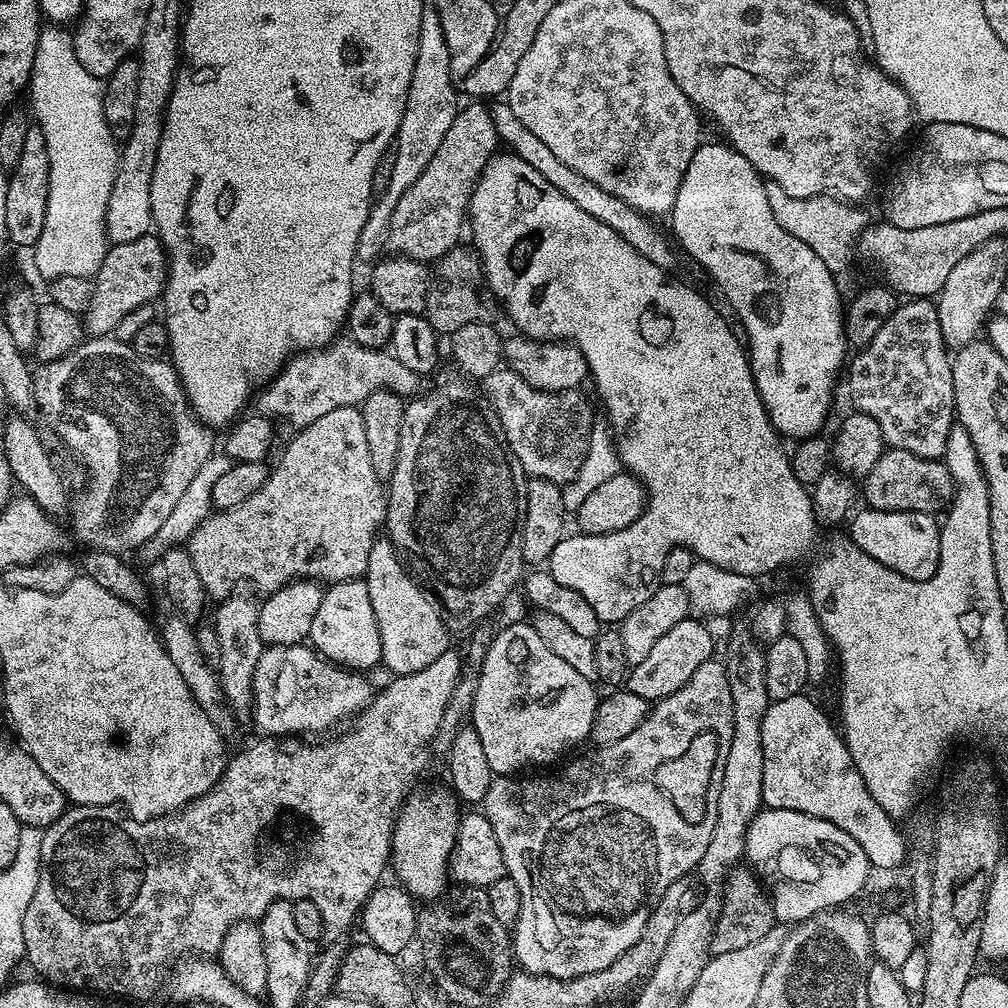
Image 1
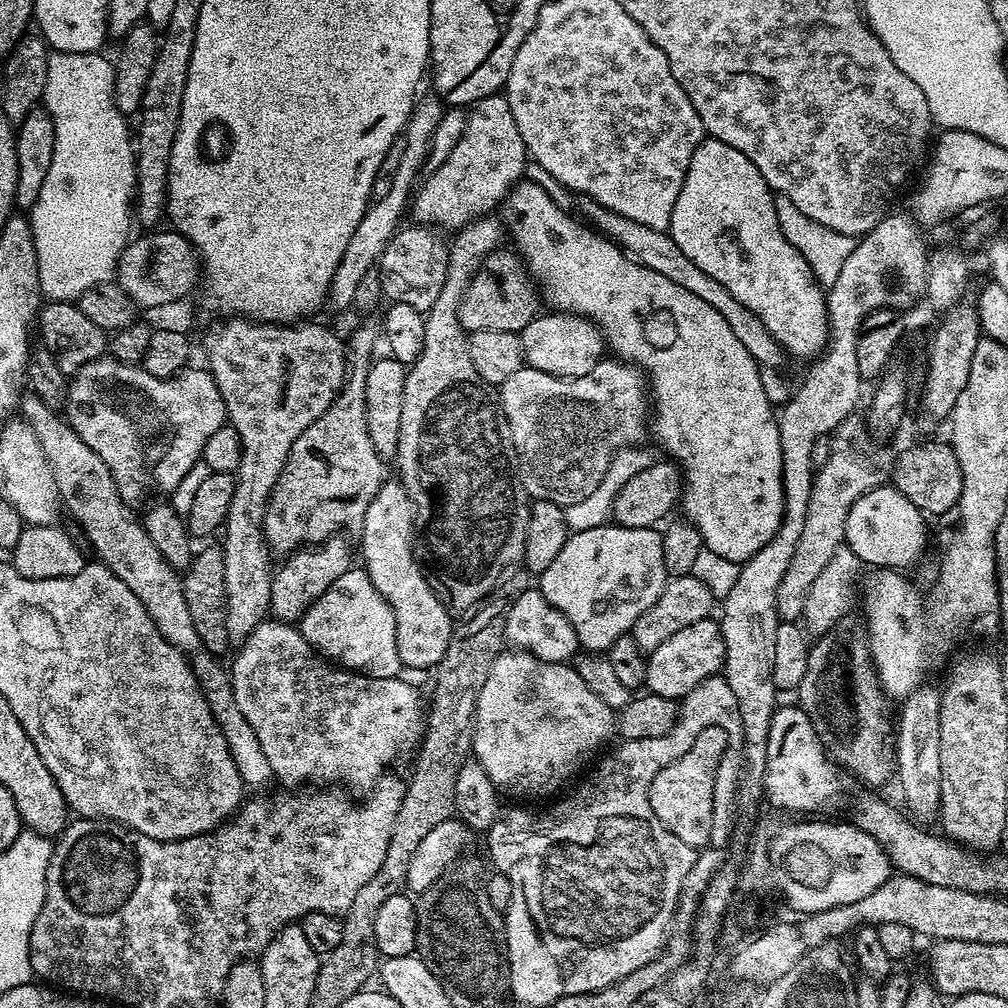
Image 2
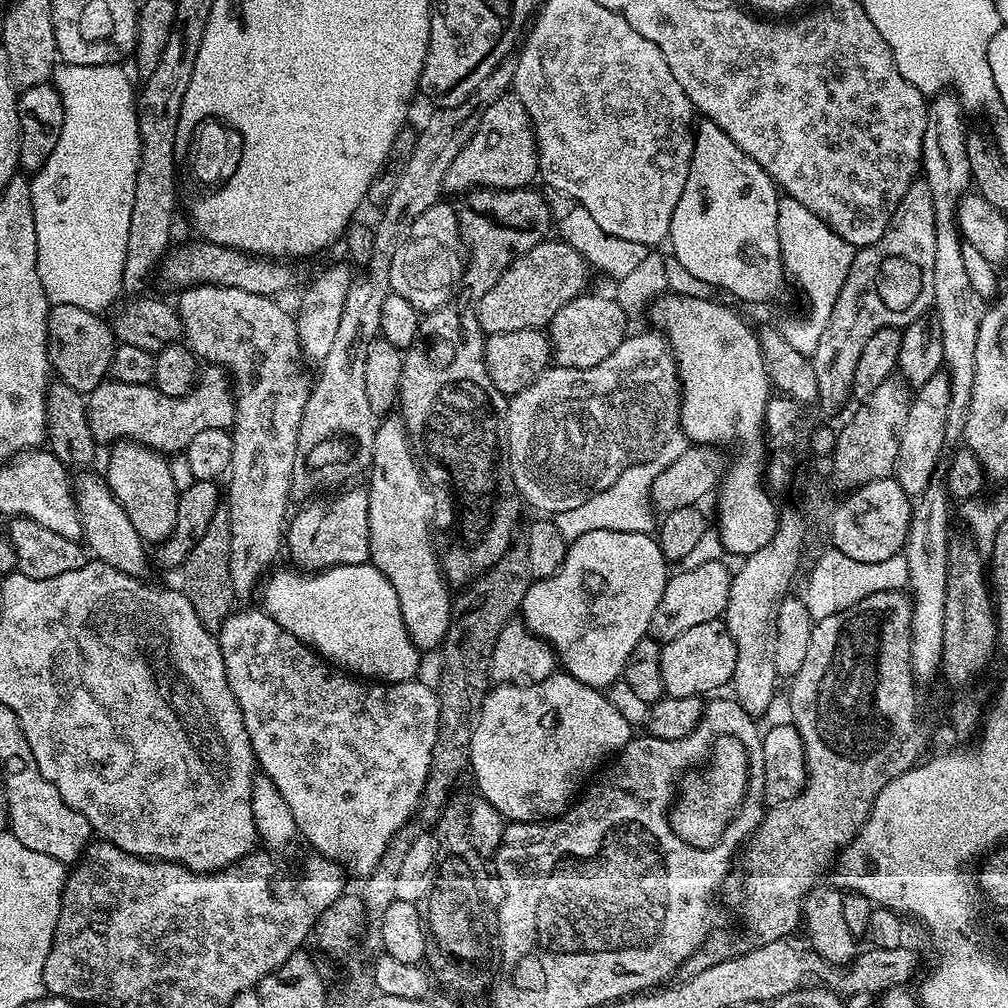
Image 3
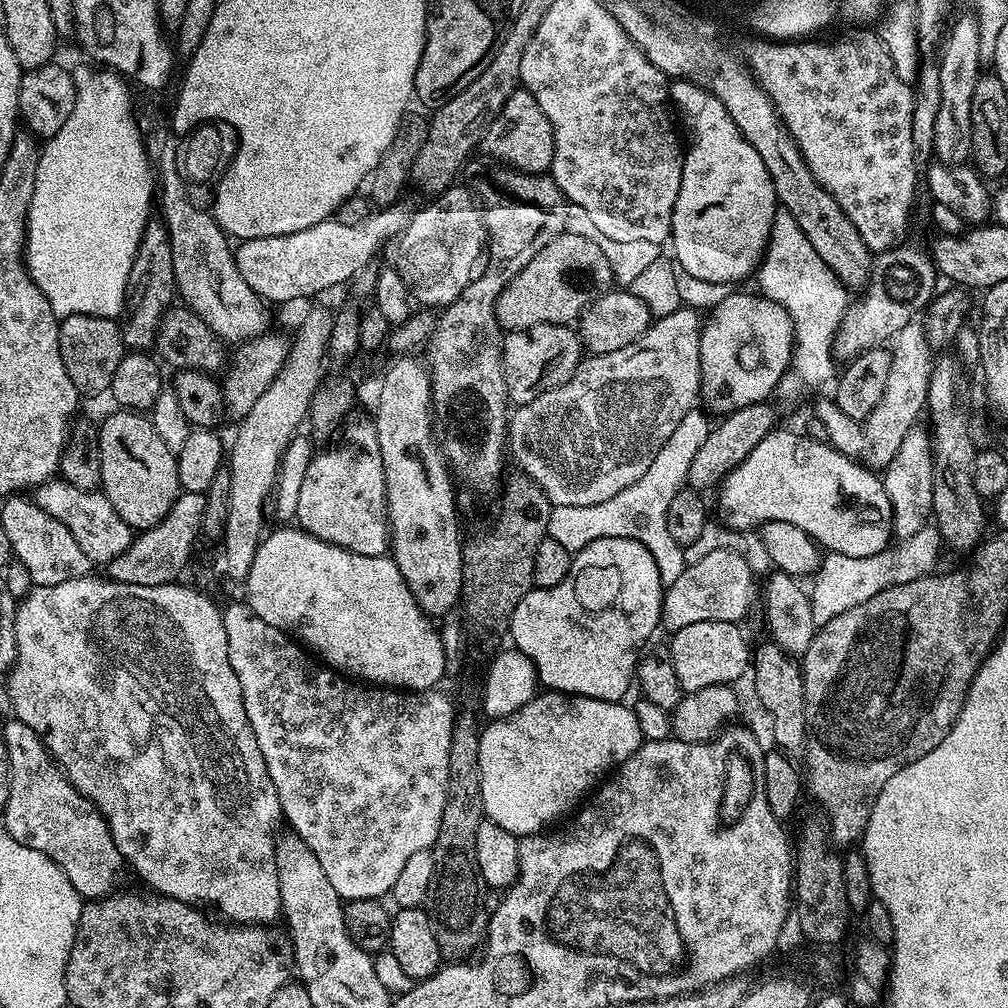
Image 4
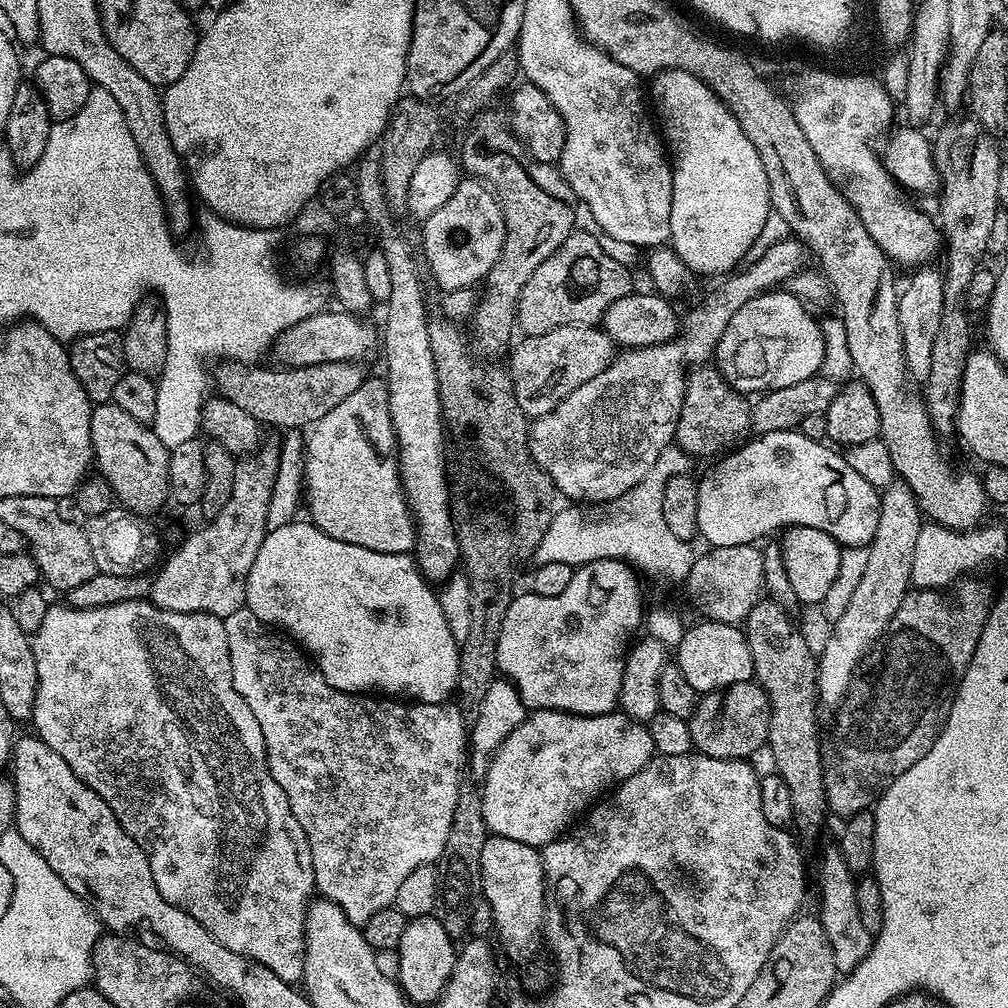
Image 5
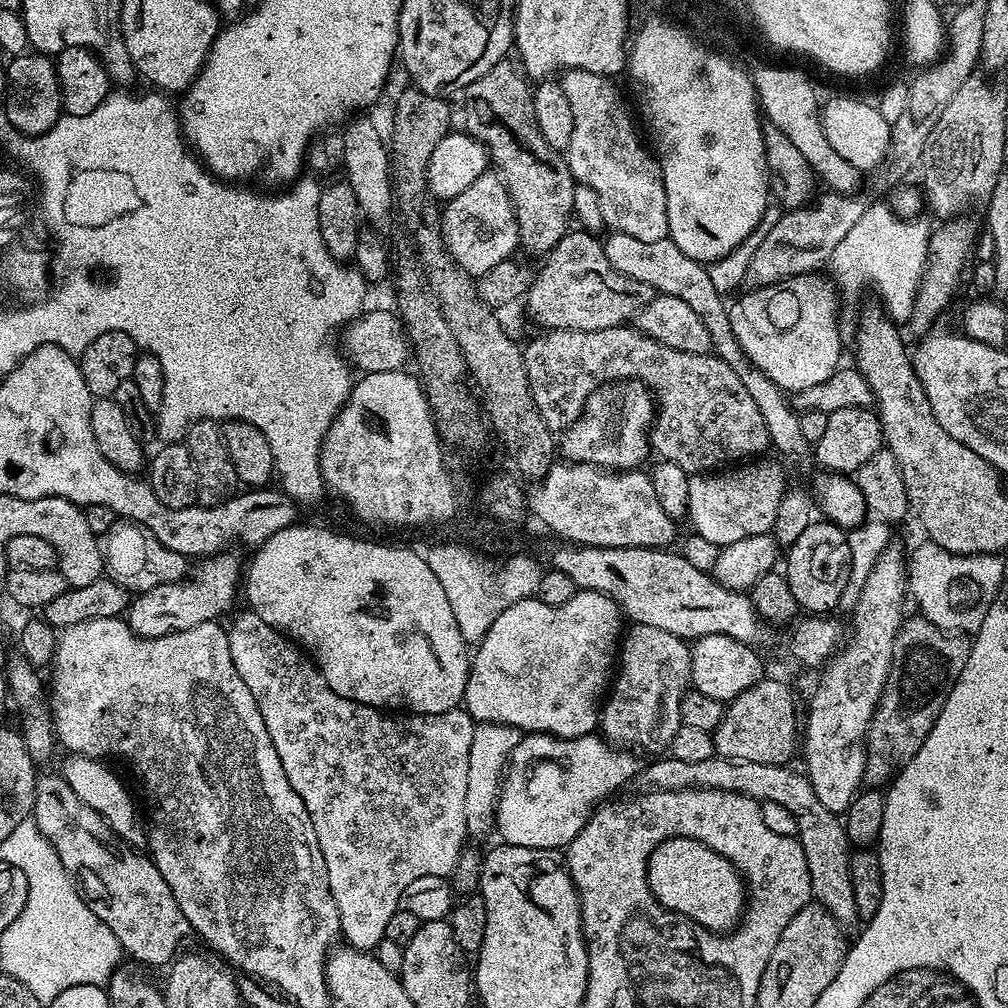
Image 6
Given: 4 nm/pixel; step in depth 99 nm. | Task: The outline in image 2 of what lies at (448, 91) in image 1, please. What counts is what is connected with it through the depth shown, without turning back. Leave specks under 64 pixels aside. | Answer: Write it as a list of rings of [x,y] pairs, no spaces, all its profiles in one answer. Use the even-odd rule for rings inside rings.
[[[421,95],[415,101],[412,116],[403,130],[402,138],[406,141],[406,150],[402,150],[402,159],[398,162],[394,182],[390,182],[390,191],[386,193],[386,198],[369,203],[368,209],[364,211],[362,222],[358,222],[358,227],[354,229],[350,243],[346,245],[346,254],[342,254],[342,262],[338,262],[338,270],[334,270],[332,283],[328,286],[328,300],[336,308],[346,306],[348,308],[353,303],[358,282],[365,277],[366,270],[377,266],[381,254],[386,250],[386,246],[396,235],[398,227],[401,225],[400,218],[403,214],[405,216],[406,209],[409,207],[410,197],[413,195],[414,185],[417,183],[416,175],[419,174],[420,167],[422,169],[425,167],[432,135],[434,130],[438,130],[438,122],[446,111],[439,96],[427,95]]]

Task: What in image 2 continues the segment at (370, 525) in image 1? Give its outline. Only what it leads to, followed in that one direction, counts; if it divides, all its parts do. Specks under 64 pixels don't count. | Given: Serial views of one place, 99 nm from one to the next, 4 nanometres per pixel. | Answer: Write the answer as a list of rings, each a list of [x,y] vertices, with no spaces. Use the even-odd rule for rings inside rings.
[[[364,324],[352,332],[352,337],[346,340],[346,355],[350,369],[343,388],[336,396],[336,401],[325,410],[318,419],[294,442],[288,455],[286,466],[278,478],[268,500],[266,514],[264,515],[264,539],[268,541],[269,549],[273,553],[284,552],[291,554],[305,546],[323,544],[337,535],[340,528],[352,528],[363,524],[366,506],[374,498],[374,494],[383,486],[386,479],[385,461],[374,450],[374,442],[370,442],[370,434],[366,430],[366,374],[368,365],[374,359],[372,351],[378,344],[378,328],[372,324]]]

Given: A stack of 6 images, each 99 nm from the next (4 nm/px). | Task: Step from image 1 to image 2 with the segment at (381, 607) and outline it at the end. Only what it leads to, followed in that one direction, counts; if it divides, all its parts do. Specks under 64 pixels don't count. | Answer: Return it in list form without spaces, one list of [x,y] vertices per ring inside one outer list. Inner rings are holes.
[[[385,479],[383,486],[366,506],[359,532],[358,552],[364,555],[362,567],[368,573],[370,582],[374,582],[374,590],[378,590],[378,594],[382,594],[382,598],[386,598],[394,610],[401,665],[405,669],[435,669],[442,654],[446,654],[446,646],[450,646],[454,620],[451,620],[453,617],[448,605],[436,597],[436,591],[424,577],[424,570],[416,558],[412,503],[399,479]]]

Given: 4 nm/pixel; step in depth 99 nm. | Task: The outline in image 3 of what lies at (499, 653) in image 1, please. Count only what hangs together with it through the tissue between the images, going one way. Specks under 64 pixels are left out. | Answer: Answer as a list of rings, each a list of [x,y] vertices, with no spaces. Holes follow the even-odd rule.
[[[563,670],[553,672],[550,678],[537,684],[496,684],[484,697],[480,717],[472,731],[470,776],[472,772],[480,791],[477,793],[502,813],[505,821],[517,824],[548,822],[568,811],[585,781],[605,761],[621,752],[633,736],[632,725],[610,706],[601,689],[586,686]]]

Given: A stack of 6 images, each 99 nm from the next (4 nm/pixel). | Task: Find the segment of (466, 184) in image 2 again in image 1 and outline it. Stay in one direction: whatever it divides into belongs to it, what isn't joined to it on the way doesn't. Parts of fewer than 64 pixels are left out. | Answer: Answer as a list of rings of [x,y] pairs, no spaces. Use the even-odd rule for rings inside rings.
[[[468,102],[465,108],[463,105],[457,111],[454,122],[450,122],[450,130],[446,130],[446,138],[442,138],[442,144],[430,158],[426,170],[422,170],[406,194],[398,198],[386,237],[389,253],[421,262],[435,262],[461,243],[460,231],[466,228],[468,203],[476,189],[476,180],[489,158],[497,155],[500,144],[489,105],[482,103]]]

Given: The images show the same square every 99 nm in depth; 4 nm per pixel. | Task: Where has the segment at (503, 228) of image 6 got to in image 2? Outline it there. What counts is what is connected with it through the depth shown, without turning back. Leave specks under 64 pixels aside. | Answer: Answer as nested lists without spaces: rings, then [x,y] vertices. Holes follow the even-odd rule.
[[[428,226],[401,227],[378,261],[383,299],[393,304],[414,306],[425,314],[434,306],[448,277],[448,244],[439,231]]]

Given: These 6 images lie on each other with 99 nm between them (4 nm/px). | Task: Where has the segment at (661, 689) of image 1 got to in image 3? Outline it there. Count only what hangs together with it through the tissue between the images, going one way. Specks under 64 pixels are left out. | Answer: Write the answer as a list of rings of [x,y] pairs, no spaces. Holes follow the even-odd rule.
[[[723,619],[702,622],[702,626],[694,626],[678,634],[678,638],[665,640],[662,644],[662,682],[667,695],[678,698],[698,696],[707,697],[716,694],[720,687],[727,685],[734,674],[734,638],[730,638],[730,630]]]

